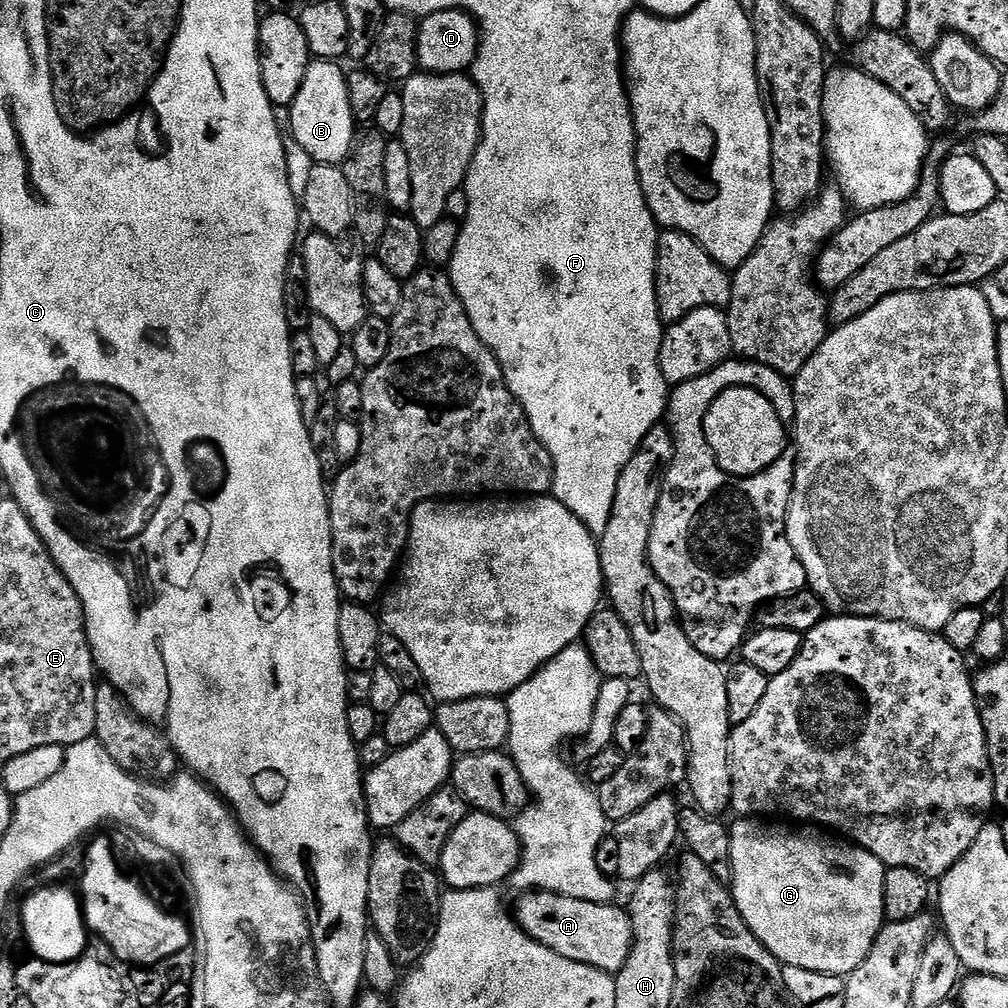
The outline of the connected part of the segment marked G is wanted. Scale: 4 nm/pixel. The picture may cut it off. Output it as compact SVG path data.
M740 818L731 825L732 833L732 883L730 891L746 926L750 926L752 933L760 939L762 946L770 950L770 954L775 960L779 960L781 965L802 966L802 970L818 970L819 972L829 972L835 976L847 977L870 954L870 946L874 946L876 935L880 933L886 921L884 918L884 899L882 898L882 886L884 885L884 873L886 865L874 854L867 852L865 848L859 848L851 842L841 842L831 835L820 830L808 830L803 832L803 827L788 826L792 828L779 828L779 823L765 822L760 818Z

